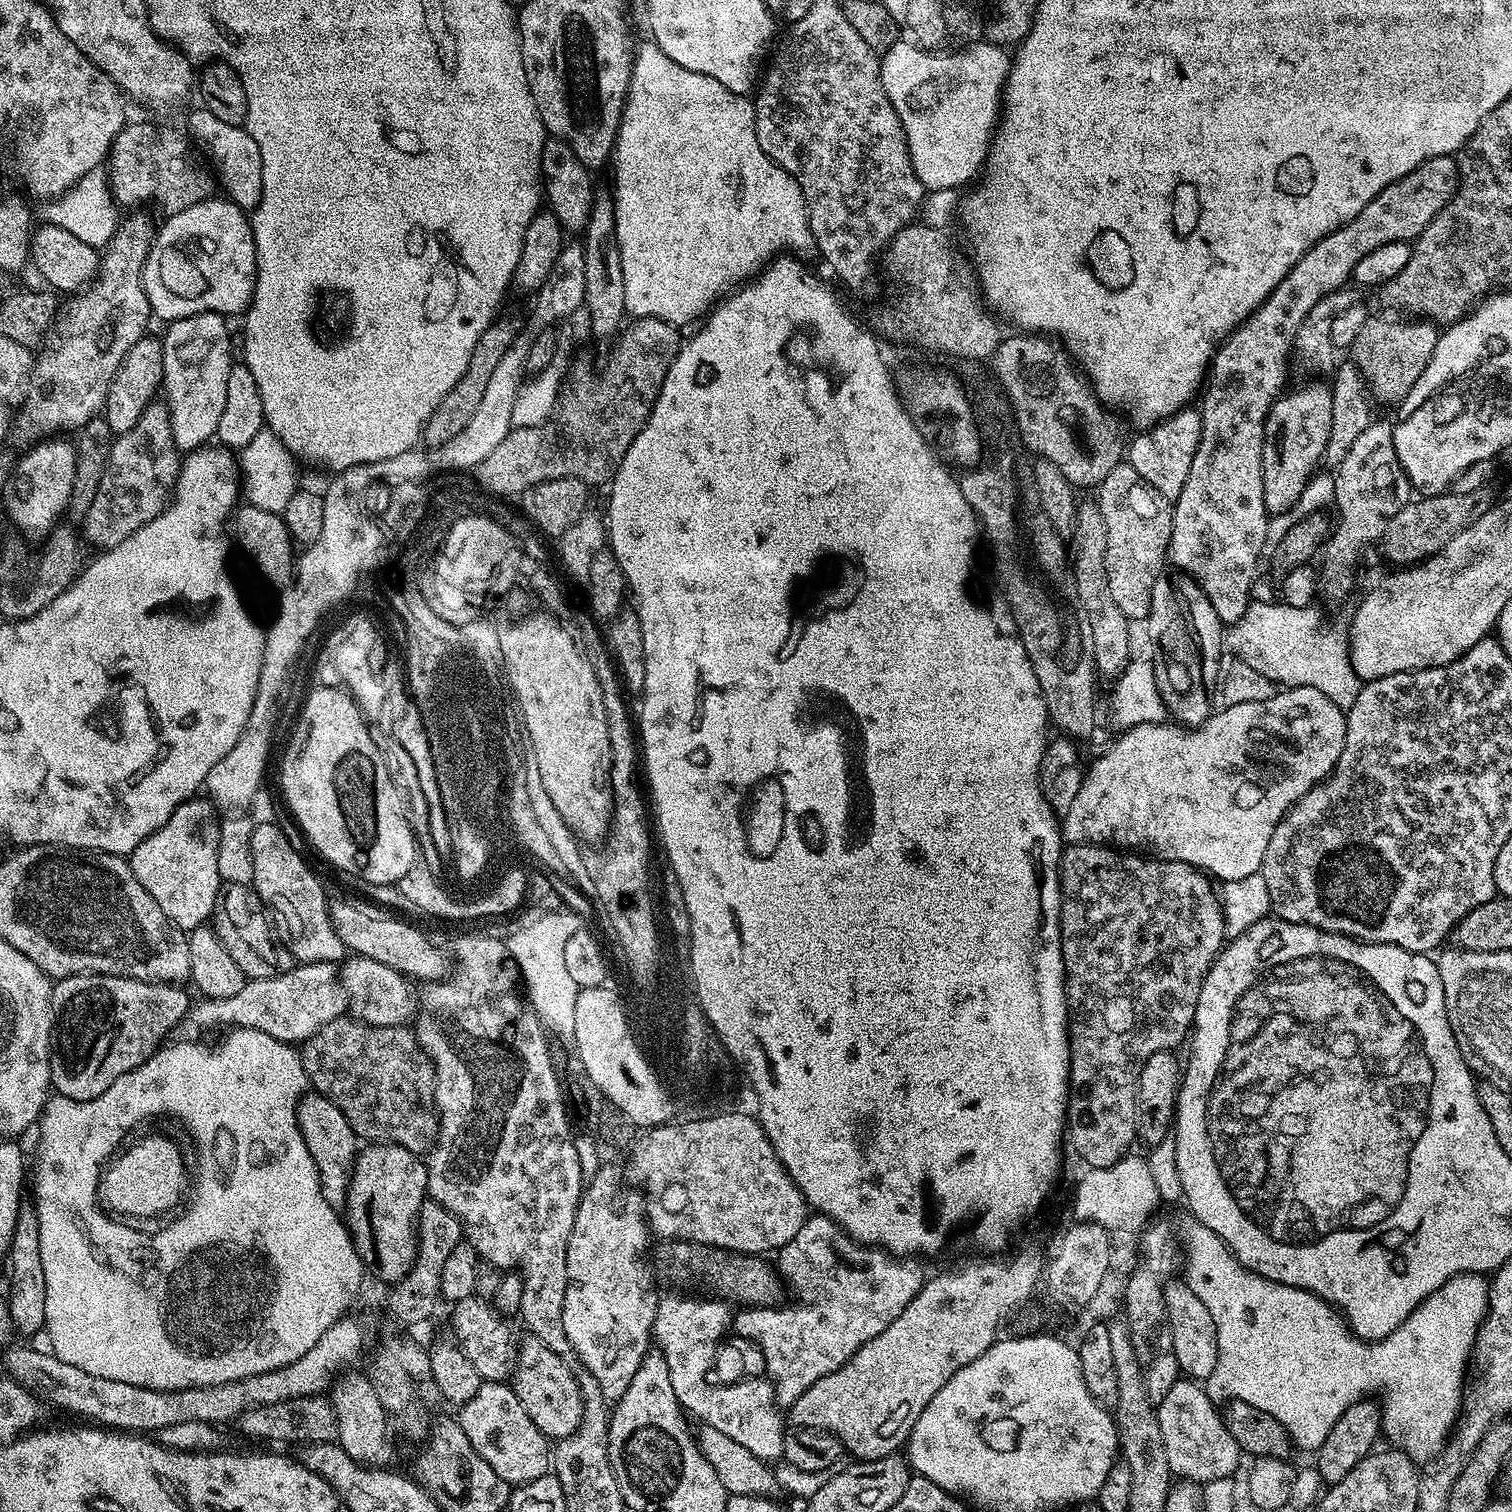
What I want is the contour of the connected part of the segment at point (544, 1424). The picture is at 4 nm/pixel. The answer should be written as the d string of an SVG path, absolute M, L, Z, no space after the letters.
M531 1334L525 1337L525 1340L519 1341L516 1350L516 1370L510 1377L510 1383L516 1389L526 1414L530 1414L530 1422L534 1422L549 1441L559 1442L574 1434L582 1422L584 1403L576 1372L573 1365L564 1364L562 1358L546 1346L546 1342Z

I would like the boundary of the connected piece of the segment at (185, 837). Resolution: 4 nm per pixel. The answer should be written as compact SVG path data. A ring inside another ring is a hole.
M200 799L182 802L182 806L170 814L166 826L154 830L150 838L138 842L130 854L134 878L142 882L142 890L158 902L162 914L166 914L166 918L170 918L170 922L185 934L205 927L211 921L222 891L218 874L218 809L211 799Z

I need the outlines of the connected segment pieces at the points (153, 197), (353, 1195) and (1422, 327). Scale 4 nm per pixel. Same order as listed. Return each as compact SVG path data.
M125 123L106 157L112 198L121 209L136 210L139 204L157 204L164 214L171 214L186 210L213 195L213 173L192 157L188 149L189 141L183 131L175 132L164 124L132 123Z
M372 1142L364 1147L359 1149L348 1183L346 1223L365 1269L391 1286L416 1261L420 1208L428 1196L428 1165L417 1153L397 1144Z
M1369 315L1366 326L1362 326L1362 334L1358 334L1352 344L1350 360L1363 374L1369 393L1372 391L1384 404L1399 405L1410 394L1414 382L1422 378L1434 354L1434 346L1438 346L1441 329L1423 318L1388 316Z

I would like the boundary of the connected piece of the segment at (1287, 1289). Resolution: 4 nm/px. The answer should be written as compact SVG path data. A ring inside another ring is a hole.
M1188 1218L1184 1225L1179 1225L1178 1235L1182 1249L1183 1279L1190 1286L1190 1290L1194 1290L1194 1294L1198 1294L1198 1299L1205 1304L1206 1310L1210 1310L1210 1318L1214 1318L1214 1330L1218 1330L1218 1366L1214 1366L1214 1374L1210 1374L1210 1378L1203 1381L1202 1384L1204 1391L1208 1393L1208 1397L1212 1401L1231 1402L1233 1400L1241 1400L1242 1402L1250 1402L1250 1406L1258 1406L1258 1410L1266 1410L1266 1414L1274 1414L1274 1418L1278 1418L1278 1422L1282 1422L1282 1426L1286 1426L1293 1445L1299 1451L1301 1448L1302 1451L1312 1454L1322 1446L1322 1442L1326 1442L1326 1434L1330 1434L1330 1430L1334 1430L1334 1422L1338 1422L1338 1418L1342 1418L1342 1414L1346 1414L1346 1410L1350 1405L1356 1404L1369 1394L1372 1394L1368 1392L1377 1392L1380 1395L1378 1407L1380 1409L1380 1427L1383 1439L1385 1441L1388 1439L1392 1443L1389 1445L1393 1449L1404 1452L1420 1466L1427 1465L1440 1456L1464 1407L1464 1397L1466 1395L1466 1376L1464 1380L1464 1371L1467 1368L1469 1371L1470 1361L1473 1359L1476 1346L1476 1335L1480 1333L1480 1324L1484 1321L1484 1315L1488 1312L1490 1284L1483 1275L1465 1272L1463 1276L1450 1278L1441 1288L1434 1290L1434 1294L1427 1296L1412 1311L1410 1318L1406 1318L1406 1322L1402 1322L1402 1326L1398 1326L1398 1330L1394 1330L1381 1340L1369 1342L1360 1339L1359 1336L1353 1336L1352 1330L1348 1327L1344 1317L1331 1304L1327 1304L1321 1296L1315 1296L1313 1292L1308 1292L1305 1288L1286 1286L1285 1284L1274 1282L1270 1278L1262 1278L1258 1274L1251 1272L1249 1268L1242 1267L1234 1258L1230 1249L1218 1238L1218 1234L1214 1234L1214 1230L1202 1226L1195 1218Z

